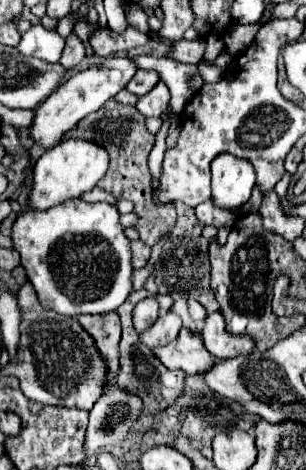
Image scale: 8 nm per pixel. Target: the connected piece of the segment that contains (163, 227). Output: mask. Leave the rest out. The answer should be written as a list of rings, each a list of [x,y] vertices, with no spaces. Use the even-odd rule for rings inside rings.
[[[106,104],[106,106],[102,106],[102,110],[82,118],[82,122],[78,122],[78,126],[74,126],[74,130],[70,130],[70,134],[66,134],[64,138],[84,138],[84,140],[96,142],[98,146],[108,150],[110,168],[108,168],[106,176],[98,182],[98,188],[114,194],[116,198],[126,198],[136,204],[134,212],[140,216],[140,220],[136,224],[138,232],[140,232],[140,240],[146,242],[148,246],[154,246],[154,242],[170,228],[170,224],[168,224],[166,216],[158,216],[152,224],[146,224],[142,220],[142,216],[152,212],[152,206],[154,206],[152,188],[150,188],[150,172],[148,172],[148,154],[154,146],[154,136],[146,130],[144,116],[134,106]]]

